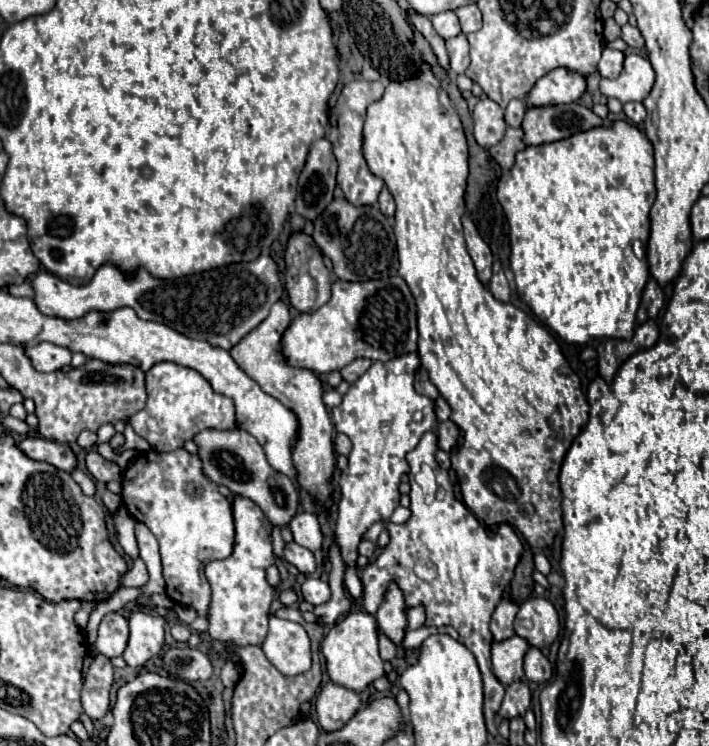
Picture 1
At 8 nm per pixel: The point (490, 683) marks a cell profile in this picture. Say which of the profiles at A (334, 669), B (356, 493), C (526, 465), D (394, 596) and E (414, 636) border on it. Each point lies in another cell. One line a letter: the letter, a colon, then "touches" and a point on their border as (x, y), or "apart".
A: touches (367, 612)
B: touches (417, 444)
C: touches (495, 524)
D: touches (385, 594)
E: touches (445, 625)

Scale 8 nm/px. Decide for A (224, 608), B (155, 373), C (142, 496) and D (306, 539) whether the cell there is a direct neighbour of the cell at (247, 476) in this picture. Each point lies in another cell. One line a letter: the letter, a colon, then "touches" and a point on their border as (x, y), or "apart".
A: touches (259, 507)
B: touches (214, 429)
C: touches (205, 473)
D: touches (292, 517)

